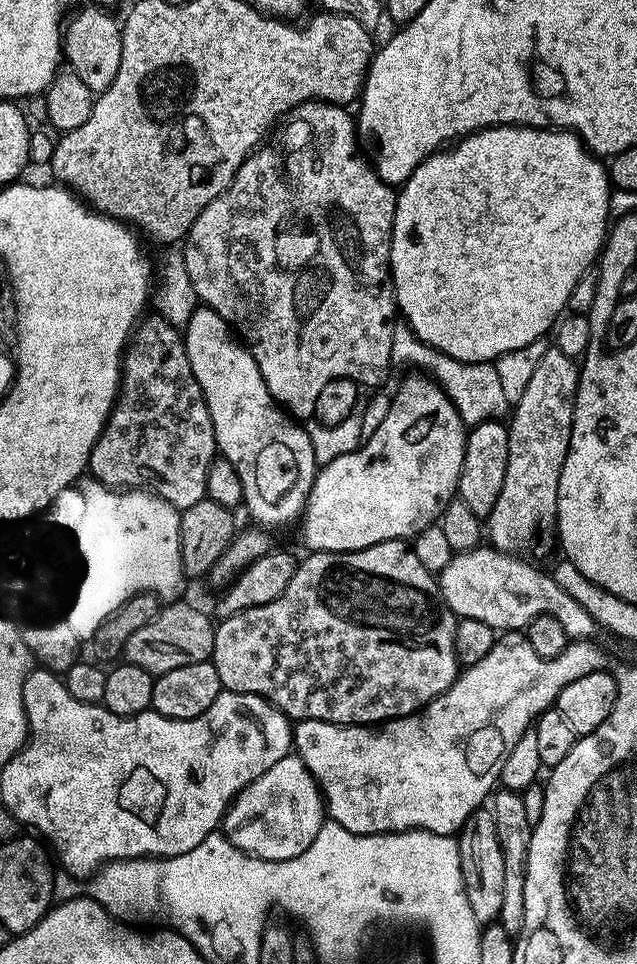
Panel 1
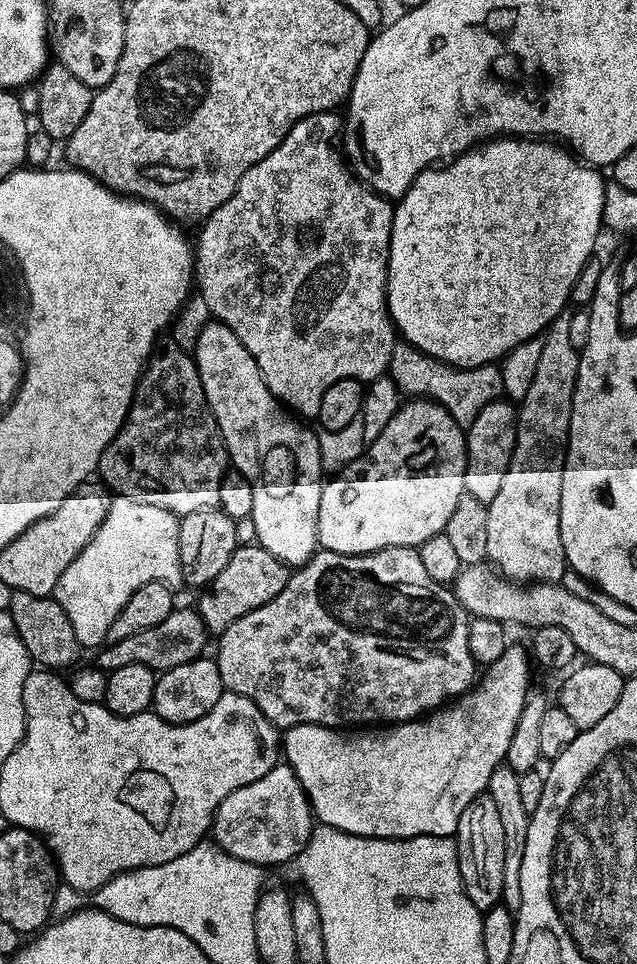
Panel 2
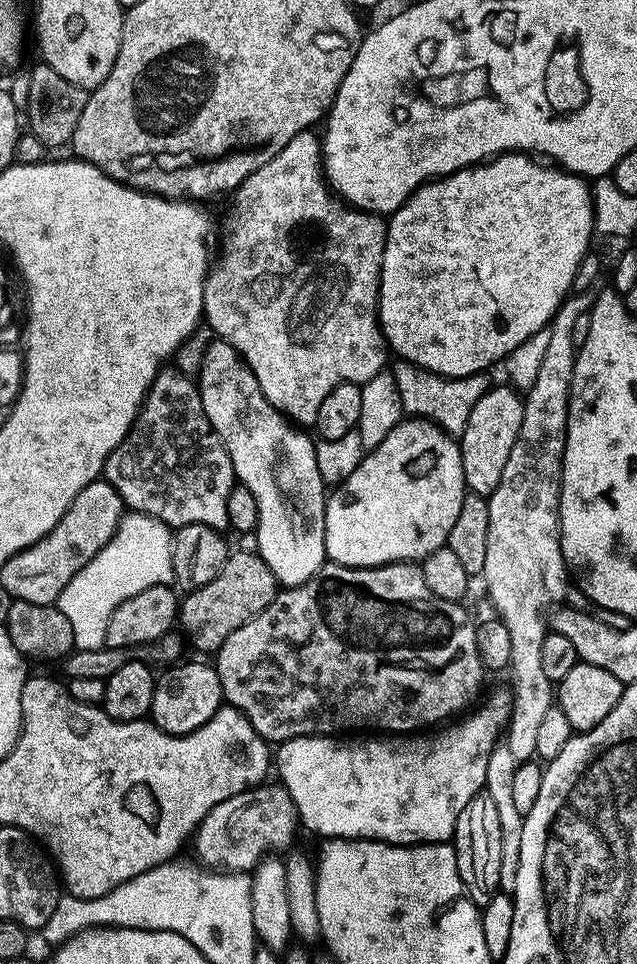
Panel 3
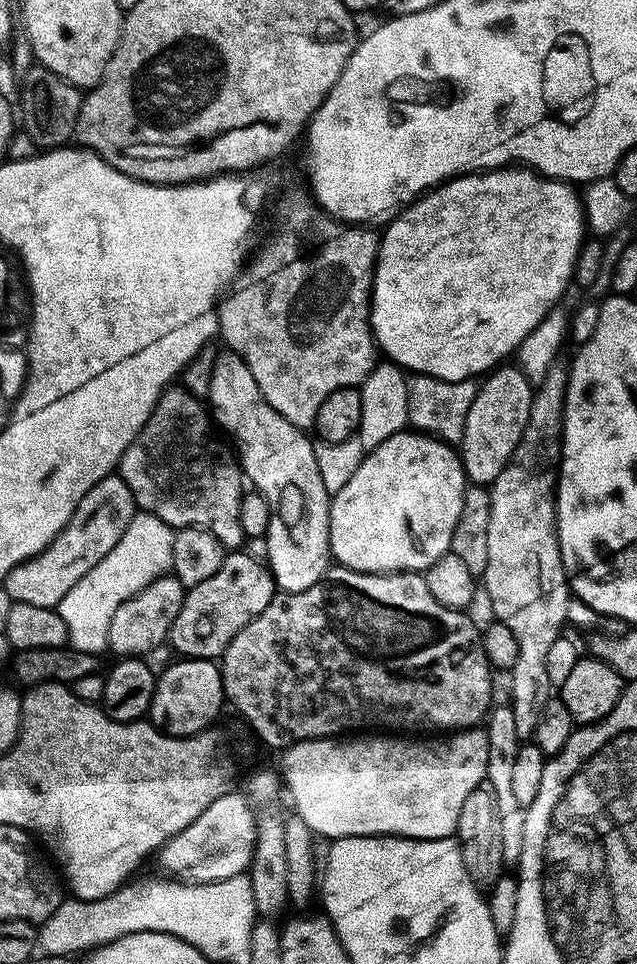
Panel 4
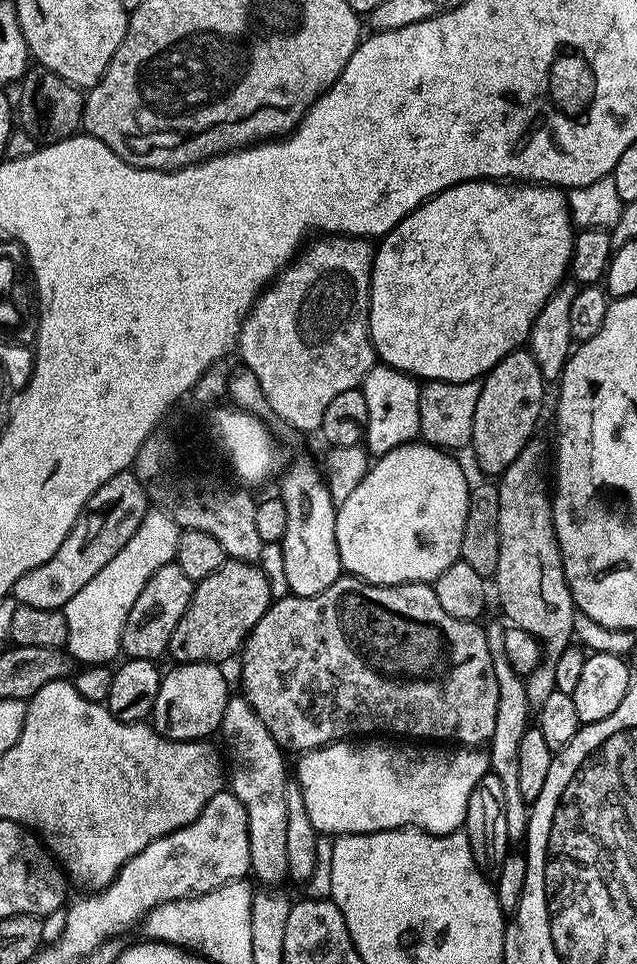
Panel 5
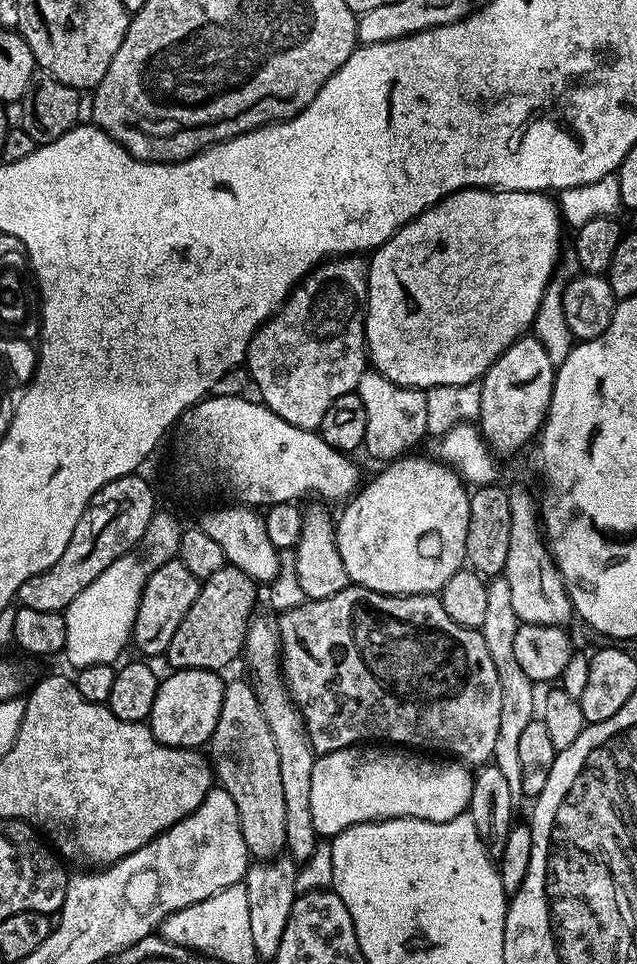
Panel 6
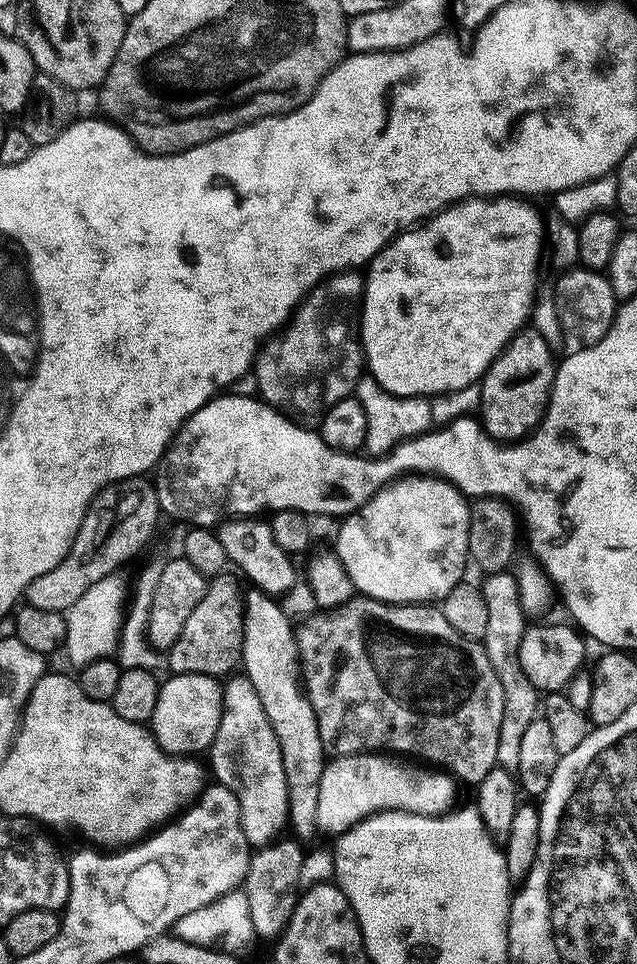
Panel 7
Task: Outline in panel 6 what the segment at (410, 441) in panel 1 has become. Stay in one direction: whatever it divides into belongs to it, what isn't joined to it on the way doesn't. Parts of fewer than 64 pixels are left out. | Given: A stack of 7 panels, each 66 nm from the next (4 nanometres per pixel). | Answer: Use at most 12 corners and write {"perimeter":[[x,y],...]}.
{"perimeter":[[397,458],[343,505],[353,585],[436,594],[465,567],[469,489]]}

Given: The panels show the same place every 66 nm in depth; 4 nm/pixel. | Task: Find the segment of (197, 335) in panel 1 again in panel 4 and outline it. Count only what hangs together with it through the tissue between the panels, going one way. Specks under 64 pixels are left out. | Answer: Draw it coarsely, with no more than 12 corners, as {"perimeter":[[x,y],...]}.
{"perimeter":[[237,352],[206,400],[268,499],[277,587],[332,564],[330,495],[313,437],[266,402]]}

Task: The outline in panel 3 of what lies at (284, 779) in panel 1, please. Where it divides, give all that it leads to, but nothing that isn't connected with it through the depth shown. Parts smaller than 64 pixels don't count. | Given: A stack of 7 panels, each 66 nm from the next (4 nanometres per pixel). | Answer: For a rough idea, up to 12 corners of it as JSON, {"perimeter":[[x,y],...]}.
{"perimeter":[[276,782],[234,794],[194,837],[205,865],[251,870],[293,847],[296,804]]}

